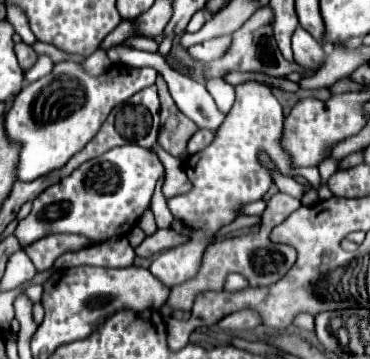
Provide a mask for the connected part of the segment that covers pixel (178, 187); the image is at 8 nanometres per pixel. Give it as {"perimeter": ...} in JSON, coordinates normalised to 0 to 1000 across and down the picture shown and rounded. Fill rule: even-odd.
{"perimeter":[[[430,398],[414,409],[419,426],[430,432],[435,454],[446,460],[446,510],[441,510],[441,543],[457,554],[468,543],[495,543],[495,538],[511,538],[516,532],[516,504],[505,499],[500,476],[495,476],[495,460],[489,448],[478,448],[478,437],[457,432]]]}

